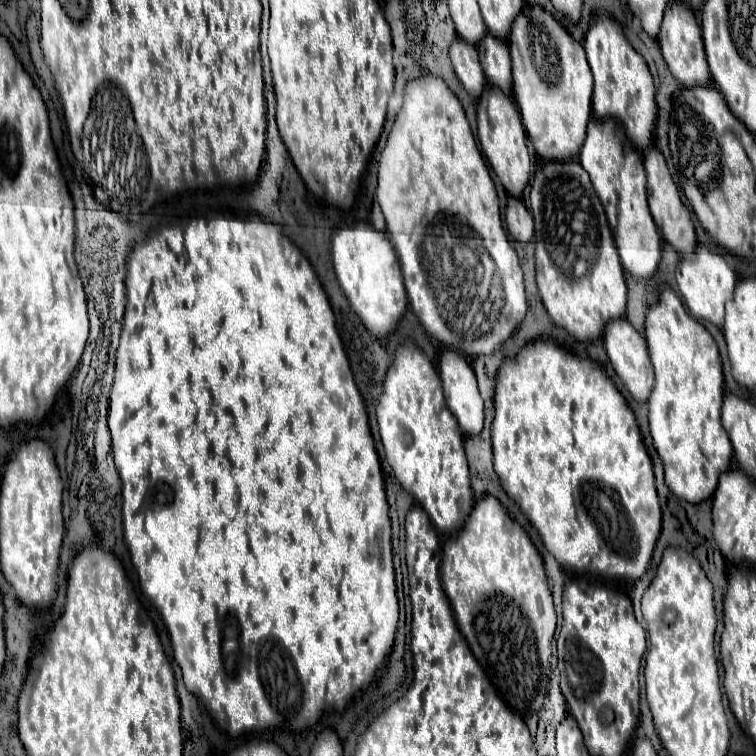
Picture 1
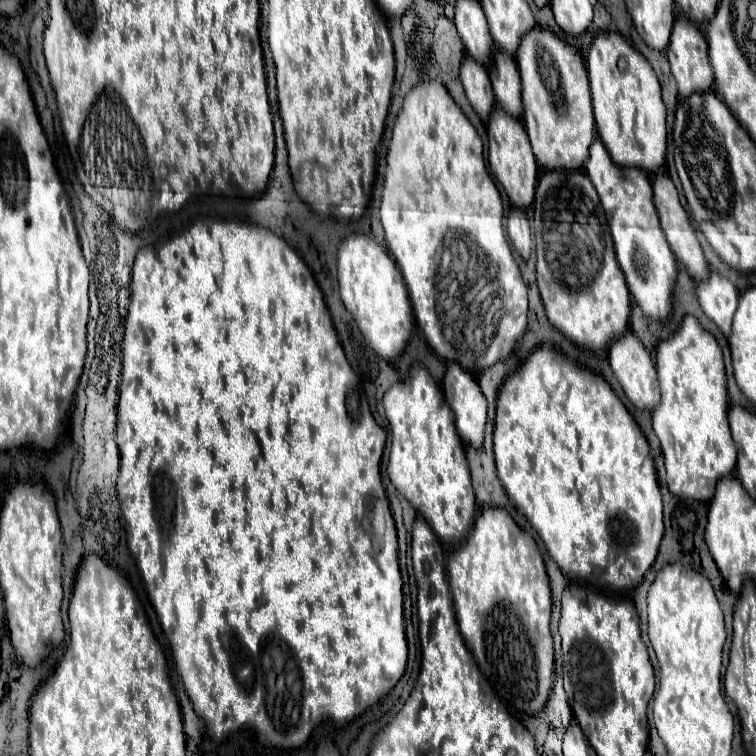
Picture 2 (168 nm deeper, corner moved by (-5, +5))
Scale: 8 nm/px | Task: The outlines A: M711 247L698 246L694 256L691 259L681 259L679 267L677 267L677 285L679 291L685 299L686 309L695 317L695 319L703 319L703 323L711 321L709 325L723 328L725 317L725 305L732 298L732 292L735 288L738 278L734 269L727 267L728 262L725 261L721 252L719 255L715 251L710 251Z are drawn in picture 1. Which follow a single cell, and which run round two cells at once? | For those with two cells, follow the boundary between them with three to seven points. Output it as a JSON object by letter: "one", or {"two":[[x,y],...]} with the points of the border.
{"A":"one"}

